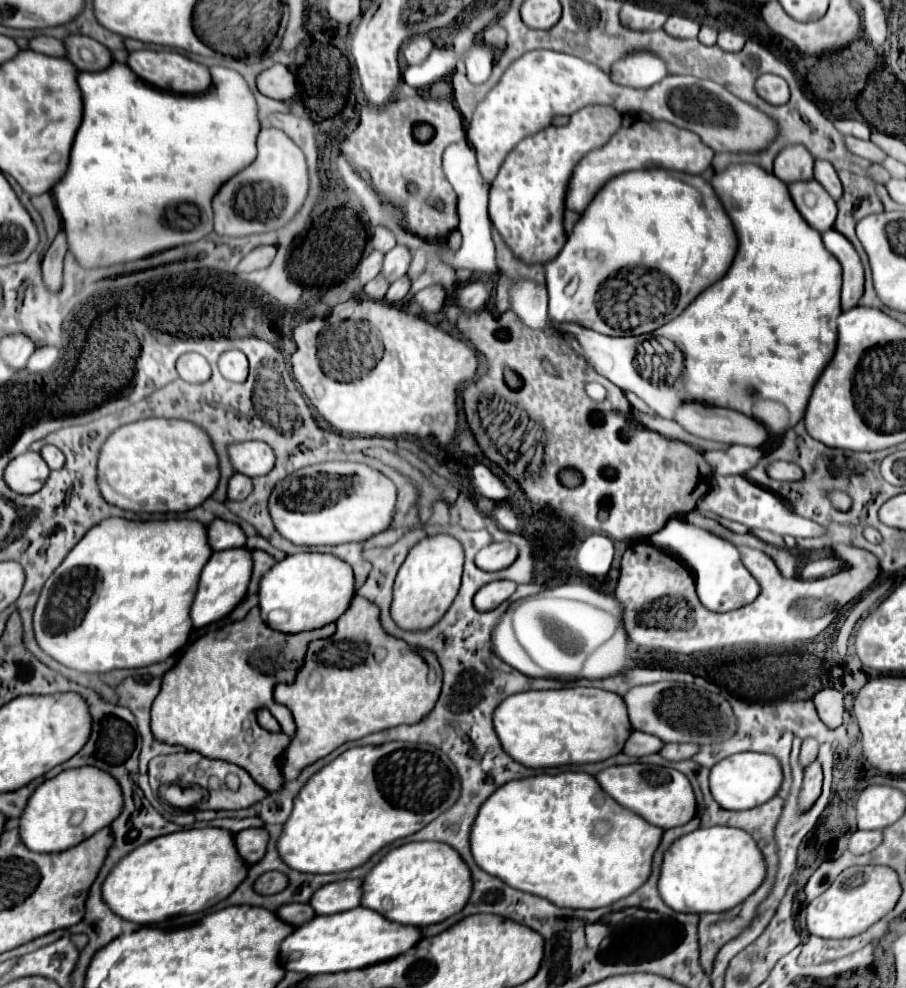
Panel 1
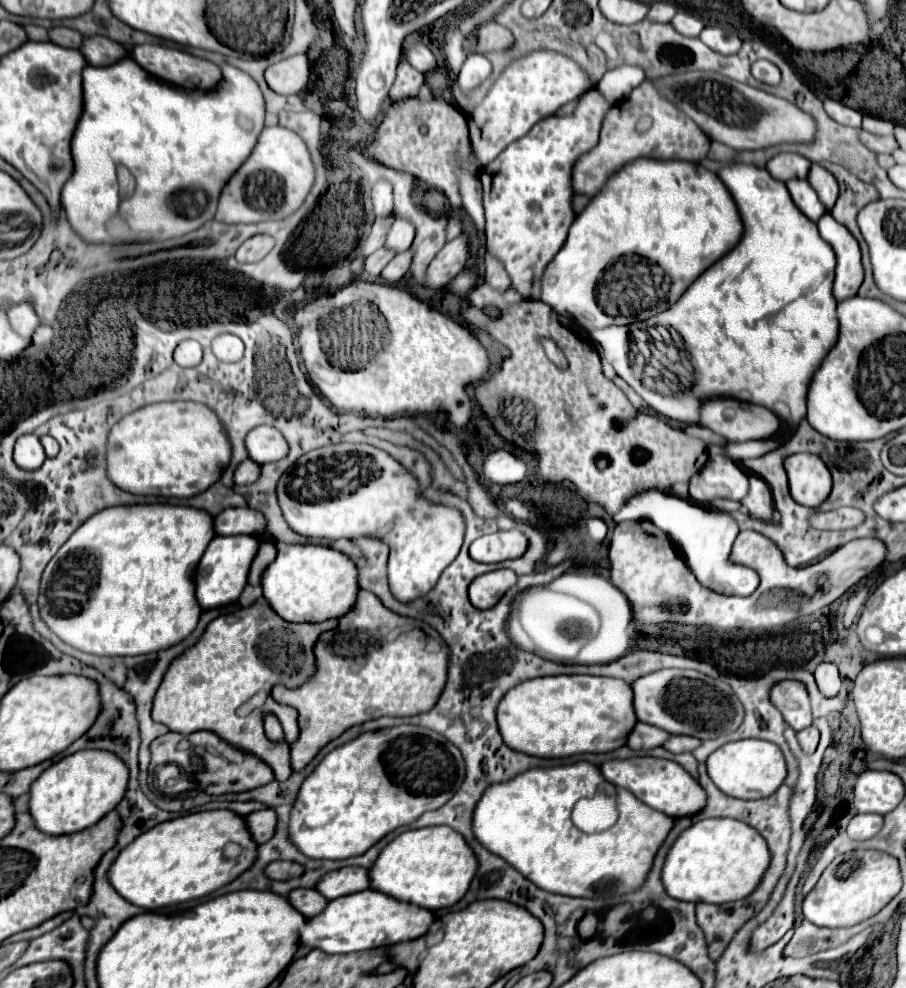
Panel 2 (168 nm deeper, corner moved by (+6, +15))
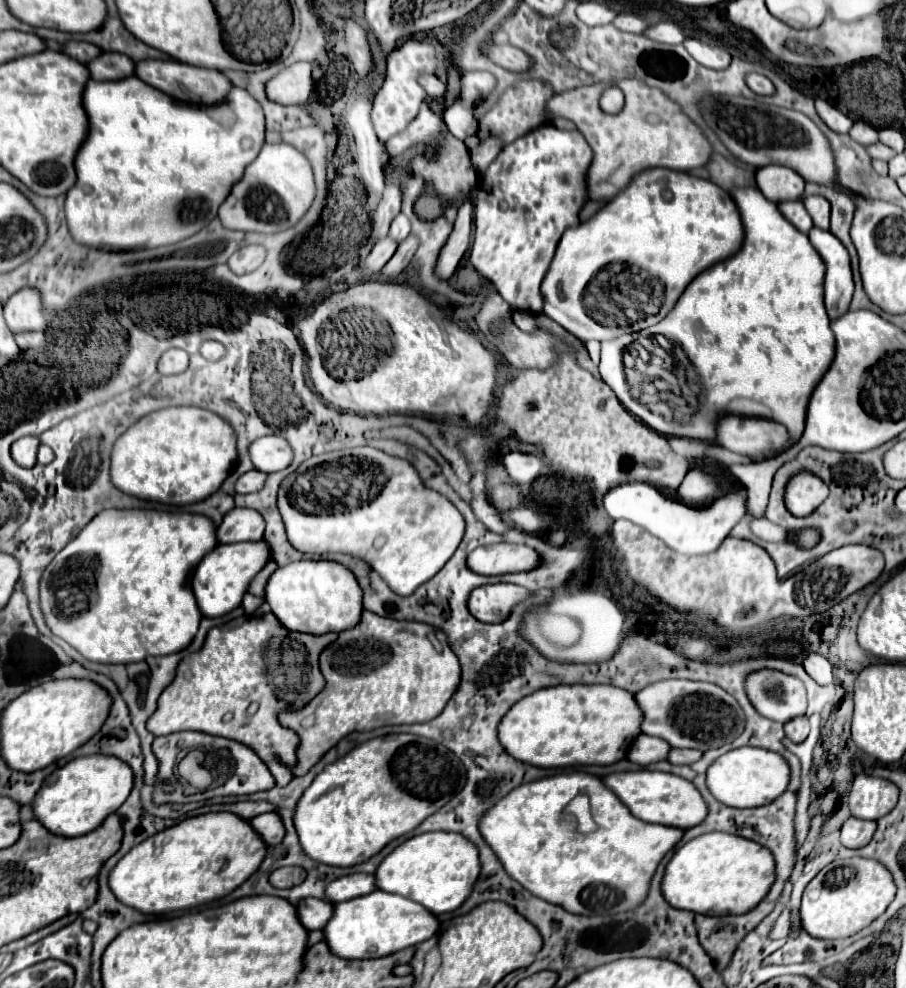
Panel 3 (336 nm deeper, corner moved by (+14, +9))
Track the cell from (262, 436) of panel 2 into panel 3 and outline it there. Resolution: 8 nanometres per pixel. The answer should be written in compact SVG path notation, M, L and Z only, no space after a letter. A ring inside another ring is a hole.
M263 436L255 440L249 448L249 454L255 468L267 474L285 470L293 462L293 450L281 436Z

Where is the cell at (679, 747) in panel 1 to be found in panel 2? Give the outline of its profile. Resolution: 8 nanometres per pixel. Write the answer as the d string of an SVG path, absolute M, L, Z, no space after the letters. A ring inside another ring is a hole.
M673 734L673 736L669 736L669 740L663 744L663 748L677 754L677 752L693 752L699 744L701 744L701 740L697 740L697 738L693 738L693 736L677 736L677 734Z

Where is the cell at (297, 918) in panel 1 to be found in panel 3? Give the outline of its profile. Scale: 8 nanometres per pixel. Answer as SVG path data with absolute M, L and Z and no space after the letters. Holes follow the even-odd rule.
M305 898L297 906L299 920L307 930L323 930L325 922L333 916L333 904L327 900L317 898Z

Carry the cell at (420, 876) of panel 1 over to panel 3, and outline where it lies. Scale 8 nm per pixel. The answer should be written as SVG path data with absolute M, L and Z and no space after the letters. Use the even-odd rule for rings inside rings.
M427 832L397 846L377 868L377 888L419 902L433 914L457 910L479 878L479 850L457 832Z

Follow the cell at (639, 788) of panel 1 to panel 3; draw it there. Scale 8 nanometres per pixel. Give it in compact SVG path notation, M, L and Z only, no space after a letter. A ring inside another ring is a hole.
M617 772L603 778L603 782L619 796L619 800L643 822L675 826L675 828L693 828L701 824L707 816L705 800L701 798L699 790L685 778L667 774L667 772Z

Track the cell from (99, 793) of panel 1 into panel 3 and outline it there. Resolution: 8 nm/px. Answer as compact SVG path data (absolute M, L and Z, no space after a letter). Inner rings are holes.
M93 754L81 756L55 770L35 796L33 812L37 820L53 834L59 836L83 836L113 814L131 794L133 770L113 756Z

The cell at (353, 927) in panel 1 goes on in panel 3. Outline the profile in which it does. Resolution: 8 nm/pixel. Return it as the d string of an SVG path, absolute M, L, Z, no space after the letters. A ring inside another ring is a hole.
M375 890L367 896L335 904L335 914L323 932L331 952L341 958L381 958L425 942L435 936L437 930L437 916L425 910L421 904L397 894Z

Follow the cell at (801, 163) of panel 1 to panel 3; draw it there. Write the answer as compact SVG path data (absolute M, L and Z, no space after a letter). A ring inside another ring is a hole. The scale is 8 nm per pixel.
M773 164L757 170L757 186L767 200L783 202L803 196L805 180L795 170Z

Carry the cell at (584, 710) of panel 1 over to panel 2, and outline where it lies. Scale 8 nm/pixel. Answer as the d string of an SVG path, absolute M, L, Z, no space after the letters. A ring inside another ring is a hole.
M545 676L533 678L517 684L509 690L501 704L497 706L499 732L509 744L509 748L539 758L563 758L585 752L611 752L627 742L637 718L633 712L633 692L631 686L619 678L599 678L599 676Z

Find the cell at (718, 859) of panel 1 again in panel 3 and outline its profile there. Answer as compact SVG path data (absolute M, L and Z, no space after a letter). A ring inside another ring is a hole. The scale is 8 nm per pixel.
M709 832L697 836L675 850L663 876L663 896L673 908L689 910L705 916L745 914L757 906L775 882L775 860L769 848L761 844L725 834Z

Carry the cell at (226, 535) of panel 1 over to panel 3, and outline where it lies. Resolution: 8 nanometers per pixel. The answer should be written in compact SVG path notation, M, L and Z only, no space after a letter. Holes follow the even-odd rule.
M233 508L225 514L221 526L217 528L217 538L221 544L263 540L265 520L257 510L251 508Z

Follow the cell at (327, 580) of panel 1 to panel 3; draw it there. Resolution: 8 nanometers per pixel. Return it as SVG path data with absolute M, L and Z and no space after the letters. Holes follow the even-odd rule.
M301 560L279 568L267 582L265 600L287 630L305 634L349 630L361 620L363 612L363 590L353 572L329 560Z

